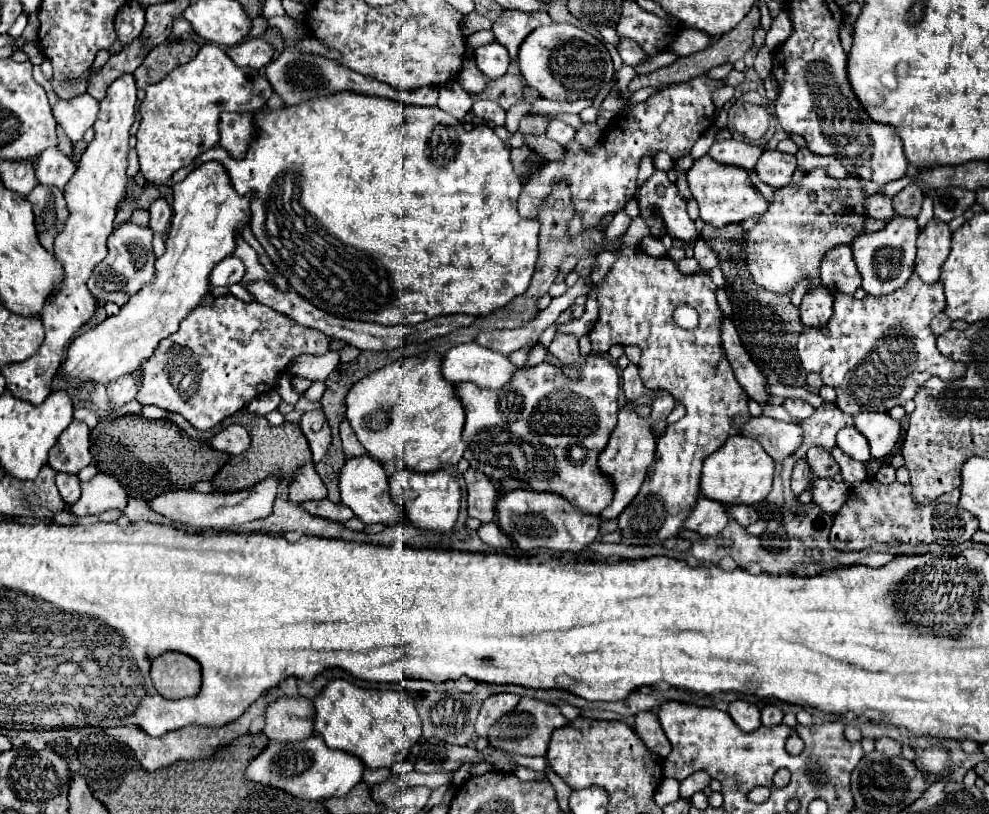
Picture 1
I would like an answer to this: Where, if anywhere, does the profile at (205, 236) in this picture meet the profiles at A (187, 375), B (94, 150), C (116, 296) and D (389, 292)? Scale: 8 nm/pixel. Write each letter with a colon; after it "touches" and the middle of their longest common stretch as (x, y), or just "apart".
A: touches (166, 336)
B: touches (66, 353)
C: touches (144, 286)
D: touches (238, 192)

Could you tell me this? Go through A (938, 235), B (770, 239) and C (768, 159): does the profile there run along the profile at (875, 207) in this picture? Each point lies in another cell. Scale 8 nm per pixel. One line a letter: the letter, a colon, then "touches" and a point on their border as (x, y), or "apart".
A: apart
B: touches (864, 204)
C: apart

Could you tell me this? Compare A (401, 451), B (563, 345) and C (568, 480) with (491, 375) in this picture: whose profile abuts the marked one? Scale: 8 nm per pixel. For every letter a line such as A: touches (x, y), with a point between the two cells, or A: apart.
A: touches (442, 374)
B: apart
C: touches (487, 387)

